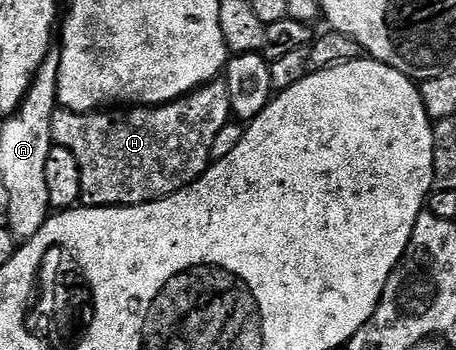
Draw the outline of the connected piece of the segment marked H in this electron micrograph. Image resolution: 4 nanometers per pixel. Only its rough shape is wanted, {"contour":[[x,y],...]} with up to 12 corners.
{"contour":[[214,79],[165,105],[56,108],[84,206],[196,181],[232,117]]}

